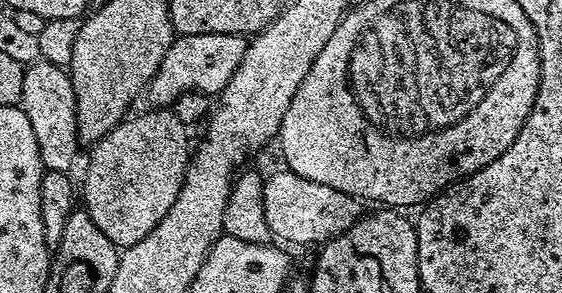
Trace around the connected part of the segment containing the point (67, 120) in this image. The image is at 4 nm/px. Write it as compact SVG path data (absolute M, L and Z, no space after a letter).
M38 60L25 69L20 108L31 119L35 143L39 143L42 166L48 171L69 173L77 161L77 100L73 94L73 80L60 64Z

